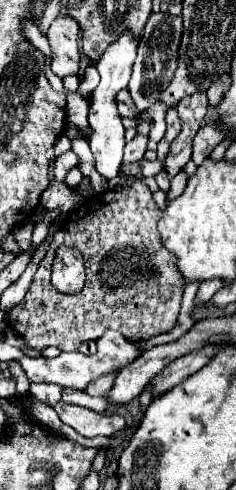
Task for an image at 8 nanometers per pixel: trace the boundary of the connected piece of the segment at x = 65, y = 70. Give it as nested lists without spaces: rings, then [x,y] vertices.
[[[59,16],[47,30],[47,38],[53,50],[51,70],[53,74],[79,76],[79,26],[73,18]]]

